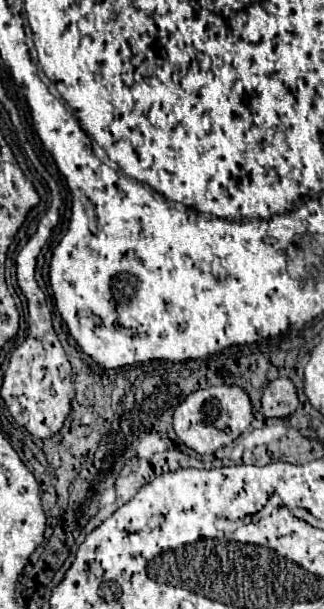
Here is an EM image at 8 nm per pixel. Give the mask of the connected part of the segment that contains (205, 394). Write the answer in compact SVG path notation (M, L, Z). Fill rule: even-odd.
M209 386L189 394L173 412L173 430L181 442L197 454L211 454L217 448L239 438L253 420L253 408L247 392L239 386Z

